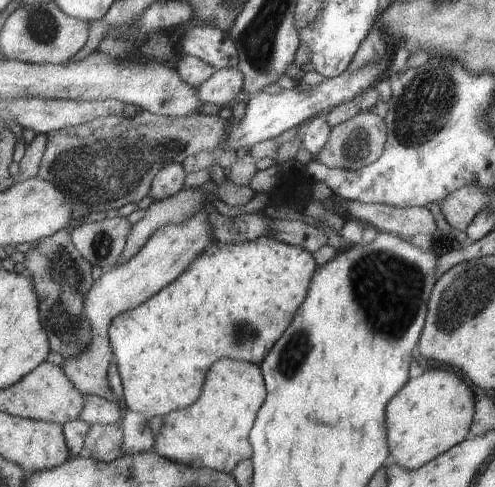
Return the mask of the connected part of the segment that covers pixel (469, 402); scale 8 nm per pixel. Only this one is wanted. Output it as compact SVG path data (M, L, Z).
M426 367L421 376L408 381L385 410L390 460L403 469L416 470L466 439L476 404L470 387L460 373Z

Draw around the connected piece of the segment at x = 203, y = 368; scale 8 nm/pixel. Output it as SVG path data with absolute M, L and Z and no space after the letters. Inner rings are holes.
M266 236L239 243L214 241L211 245L206 246L204 252L200 253L176 280L173 280L168 286L162 288L160 292L152 295L152 298L143 302L142 305L120 313L119 316L111 322L110 341L123 384L123 398L121 403L124 409L140 412L140 414L144 414L146 418L152 418L158 415L164 416L172 411L192 406L192 403L195 403L197 398L200 398L208 369L217 360L221 358L231 358L259 365L271 351L272 346L274 346L276 341L282 336L284 330L288 328L290 322L292 322L296 310L300 308L300 304L302 304L308 292L312 275L315 273L317 267L317 262L311 252Z

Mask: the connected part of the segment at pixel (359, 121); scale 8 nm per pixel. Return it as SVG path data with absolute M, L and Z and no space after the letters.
M362 111L350 120L332 127L328 142L322 146L322 150L314 158L331 169L357 171L380 158L384 152L386 141L387 126L384 118L374 111Z

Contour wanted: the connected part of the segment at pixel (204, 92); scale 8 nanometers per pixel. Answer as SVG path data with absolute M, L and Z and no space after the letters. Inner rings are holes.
M237 68L220 69L197 88L197 97L204 104L212 102L223 109L243 91L243 84L243 74Z

